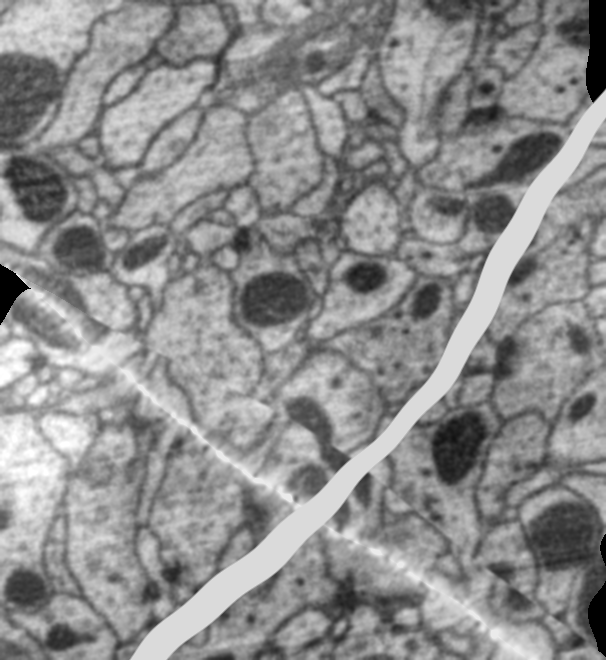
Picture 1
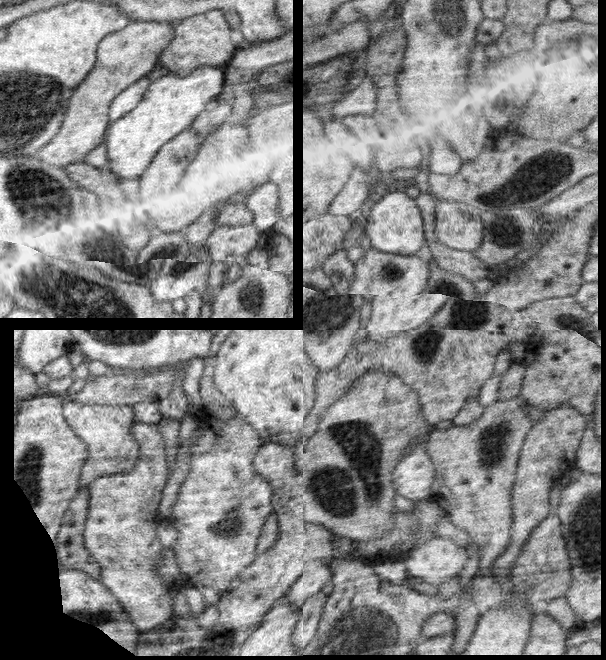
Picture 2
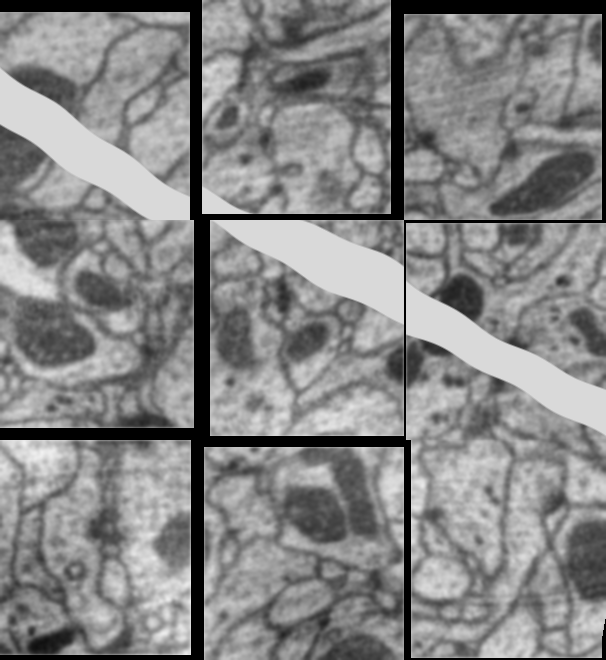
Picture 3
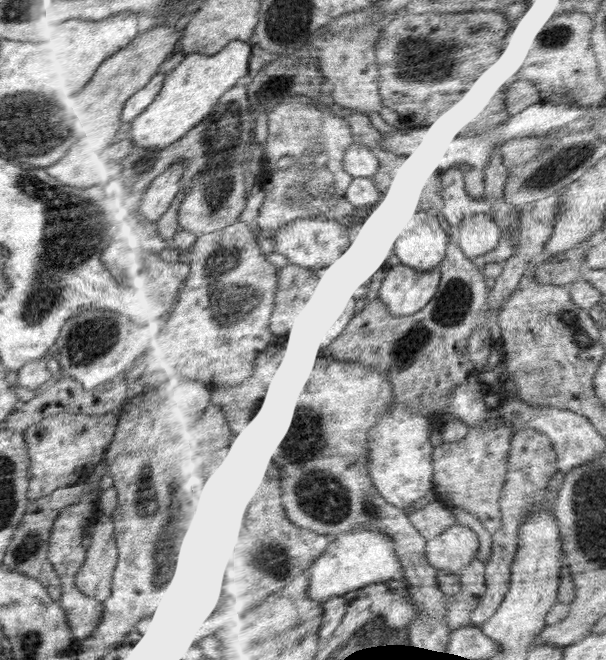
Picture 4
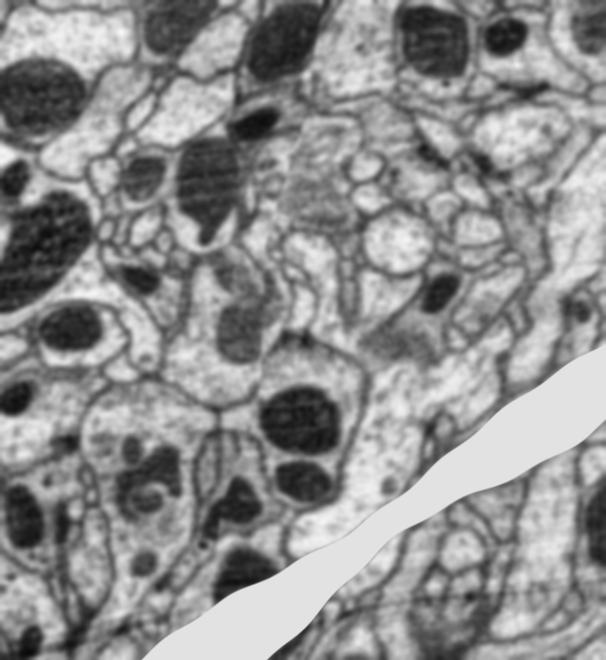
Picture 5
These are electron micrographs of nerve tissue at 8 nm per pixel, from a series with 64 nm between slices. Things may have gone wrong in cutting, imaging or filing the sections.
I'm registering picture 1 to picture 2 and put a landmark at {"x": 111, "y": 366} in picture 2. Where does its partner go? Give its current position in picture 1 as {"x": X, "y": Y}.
{"x": 83, "y": 376}

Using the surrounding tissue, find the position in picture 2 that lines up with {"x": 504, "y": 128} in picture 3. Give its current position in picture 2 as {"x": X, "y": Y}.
{"x": 482, "y": 121}

